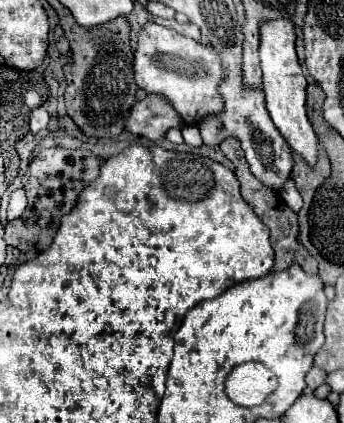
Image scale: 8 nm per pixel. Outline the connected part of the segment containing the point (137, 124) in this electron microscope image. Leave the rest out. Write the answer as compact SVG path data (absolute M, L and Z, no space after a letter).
M154 93L136 101L126 121L126 129L130 133L150 141L164 139L166 133L174 127L182 129L182 117L174 113L174 107L170 101L166 101L166 97L154 97Z

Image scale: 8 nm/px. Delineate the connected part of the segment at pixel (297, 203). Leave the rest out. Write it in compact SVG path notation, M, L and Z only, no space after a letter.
M286 179L286 183L282 185L282 189L280 189L278 195L290 205L292 211L296 211L296 213L300 211L300 207L302 207L302 197L300 197L298 189L294 187L294 181L292 181L292 179Z

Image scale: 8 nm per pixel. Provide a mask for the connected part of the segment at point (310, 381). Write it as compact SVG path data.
M312 367L310 371L308 371L308 375L306 375L306 385L314 391L316 387L320 387L324 381L326 381L326 377L328 377L328 373L324 371L324 369L318 369L318 367Z

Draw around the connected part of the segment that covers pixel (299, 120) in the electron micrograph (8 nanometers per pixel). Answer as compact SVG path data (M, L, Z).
M290 19L266 21L260 27L260 35L260 65L264 73L262 83L270 117L280 135L288 141L290 149L298 153L310 167L314 167L318 163L318 137L306 117L306 79L294 49L294 23Z

